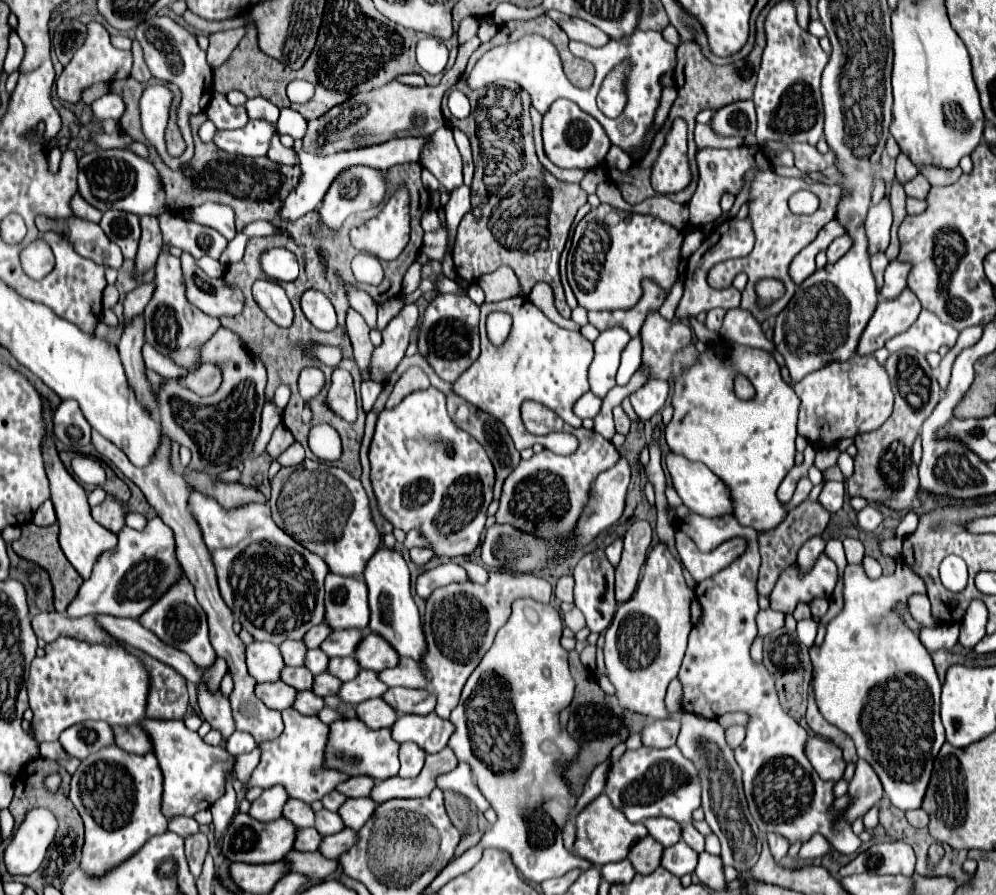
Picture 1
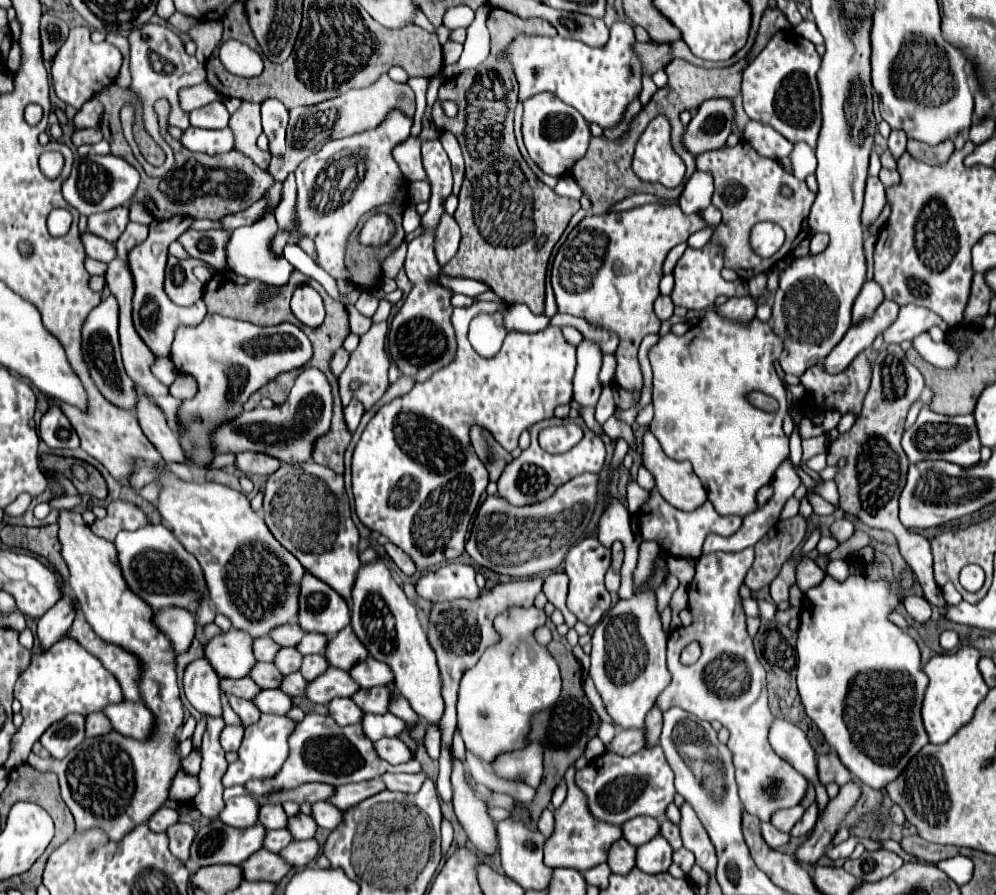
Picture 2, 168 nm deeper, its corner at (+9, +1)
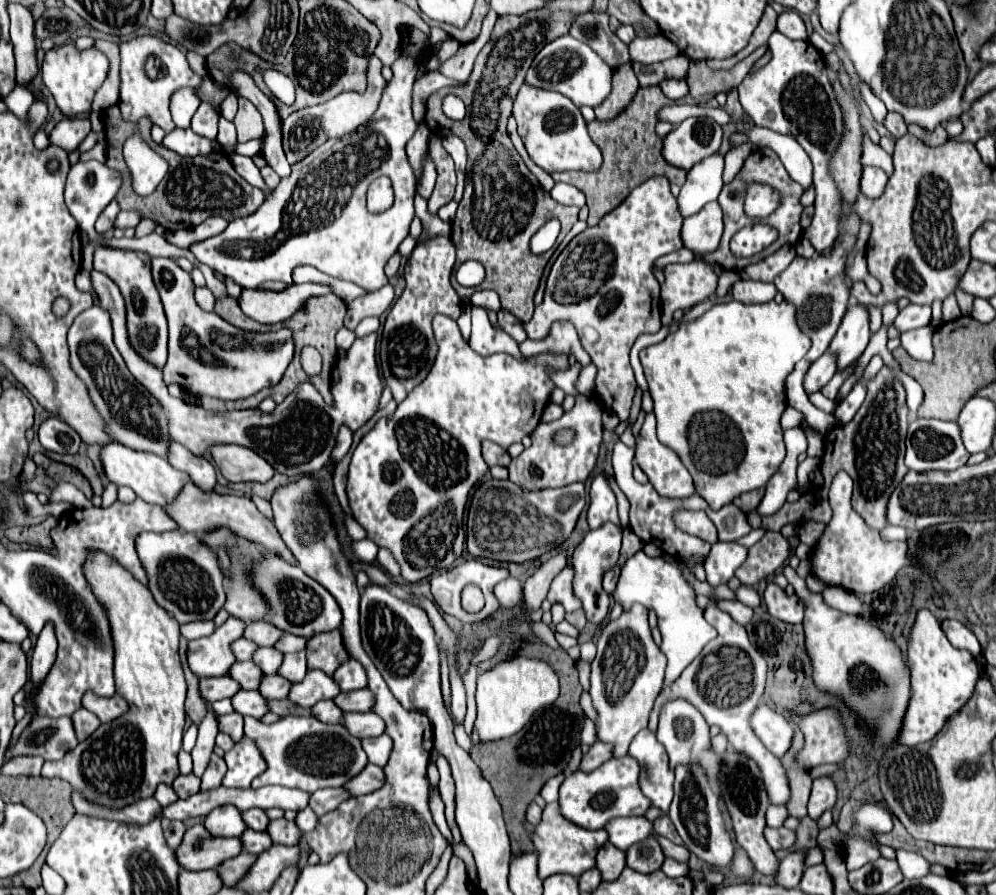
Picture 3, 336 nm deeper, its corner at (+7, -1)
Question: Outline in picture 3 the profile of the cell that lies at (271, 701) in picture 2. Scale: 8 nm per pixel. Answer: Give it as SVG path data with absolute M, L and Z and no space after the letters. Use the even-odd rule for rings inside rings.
M239 690L239 692L231 698L231 704L233 704L235 712L239 712L241 716L261 718L263 714L269 712L265 698L263 698L257 690Z

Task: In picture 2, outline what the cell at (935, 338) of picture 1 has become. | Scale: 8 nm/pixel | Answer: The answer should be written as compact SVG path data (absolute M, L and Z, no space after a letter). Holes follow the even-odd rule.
M901 306L901 312L895 324L891 324L891 328L883 334L883 338L885 338L885 344L891 344L891 342L901 344L905 340L917 338L923 332L929 332L933 326L945 328L945 322L925 306Z

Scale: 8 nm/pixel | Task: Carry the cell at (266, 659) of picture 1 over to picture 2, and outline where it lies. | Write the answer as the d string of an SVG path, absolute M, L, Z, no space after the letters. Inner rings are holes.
M229 630L205 644L205 658L223 678L245 678L257 664L253 654L253 638L241 630Z

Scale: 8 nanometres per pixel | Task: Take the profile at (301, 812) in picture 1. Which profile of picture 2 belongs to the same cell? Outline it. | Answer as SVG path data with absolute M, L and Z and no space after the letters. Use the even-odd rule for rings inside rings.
M263 804L259 810L259 822L267 826L269 830L273 828L287 828L289 816L285 814L281 804Z

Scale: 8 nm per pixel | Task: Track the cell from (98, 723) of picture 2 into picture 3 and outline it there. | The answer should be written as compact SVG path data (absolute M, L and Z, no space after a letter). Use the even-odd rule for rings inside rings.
M85 708L75 710L71 720L73 720L73 728L75 728L75 734L77 734L79 742L83 742L87 736L91 736L97 730L97 726L101 724L99 718L93 712L85 710Z

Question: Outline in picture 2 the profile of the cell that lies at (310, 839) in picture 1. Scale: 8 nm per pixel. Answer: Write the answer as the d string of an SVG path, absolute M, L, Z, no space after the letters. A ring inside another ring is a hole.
M283 828L283 830L267 830L267 838L265 838L265 848L271 852L281 852L285 846L289 846L293 842L293 834Z

